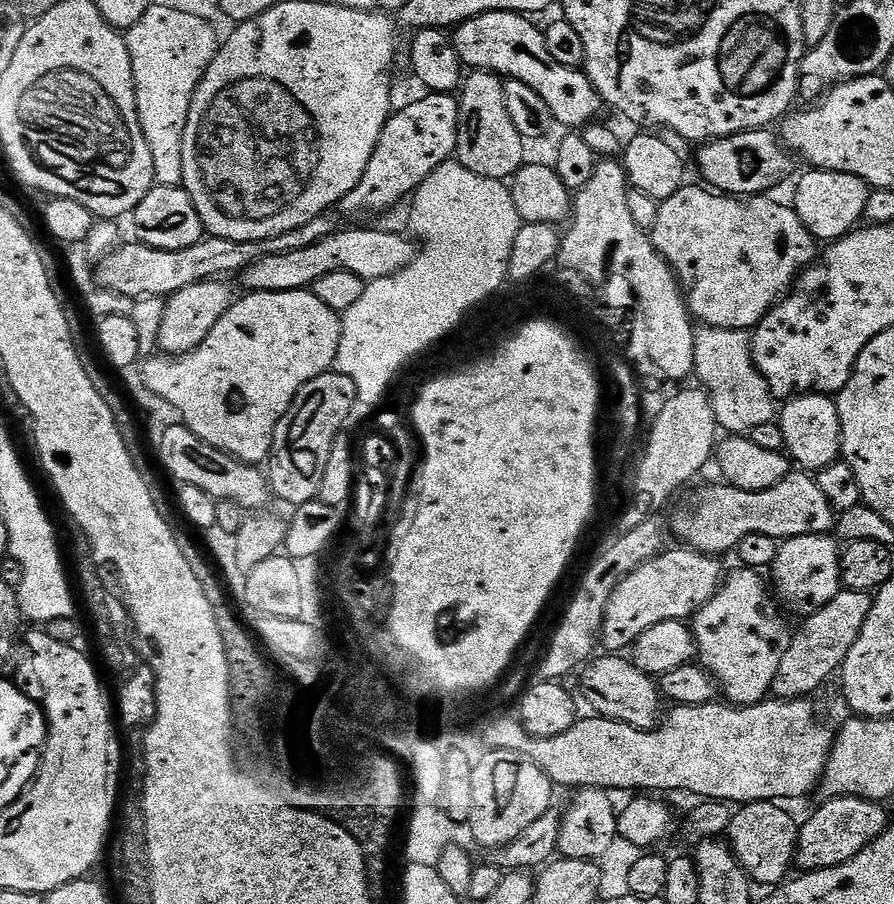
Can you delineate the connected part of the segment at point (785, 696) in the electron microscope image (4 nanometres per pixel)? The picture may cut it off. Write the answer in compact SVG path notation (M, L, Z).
M841 590L826 606L814 611L803 621L800 629L791 633L782 666L778 666L772 692L781 700L808 698L816 692L832 675L844 667L844 659L850 654L858 634L872 609L873 597L866 592Z

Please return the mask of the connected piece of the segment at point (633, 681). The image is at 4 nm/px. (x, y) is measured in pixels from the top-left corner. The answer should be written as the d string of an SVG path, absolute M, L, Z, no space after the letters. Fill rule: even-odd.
M604 654L604 657L598 660L587 669L589 672L584 676L584 688L588 691L588 700L600 711L597 713L601 717L619 720L621 724L629 724L635 728L651 730L657 727L662 720L662 712L660 716L662 693L659 683L634 667L631 659L621 658L616 654Z

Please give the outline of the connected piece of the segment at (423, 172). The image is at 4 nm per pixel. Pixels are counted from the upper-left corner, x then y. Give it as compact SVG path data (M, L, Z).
M446 93L424 94L421 100L416 100L413 104L406 105L401 112L400 109L393 111L382 130L382 134L378 138L378 146L366 166L366 174L362 178L362 182L348 195L347 207L388 208L391 204L398 203L404 195L407 197L409 193L419 188L421 182L430 173L438 170L438 166L449 163L456 154L459 113L459 99L455 95L448 95Z

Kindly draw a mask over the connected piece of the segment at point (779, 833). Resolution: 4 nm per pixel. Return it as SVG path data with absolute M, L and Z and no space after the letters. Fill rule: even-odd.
M763 800L735 809L726 836L740 864L757 885L780 886L789 879L788 871L796 864L796 850L800 847L801 825L787 812L787 807Z

